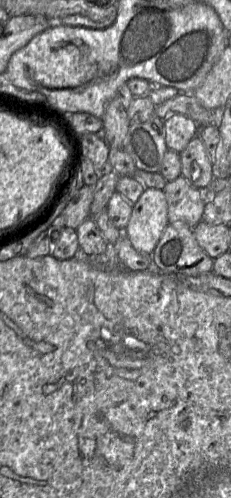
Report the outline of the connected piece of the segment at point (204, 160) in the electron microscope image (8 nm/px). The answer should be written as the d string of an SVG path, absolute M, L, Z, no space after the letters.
M195 136L179 154L181 176L195 188L206 191L214 180L213 163L202 139L199 136Z

